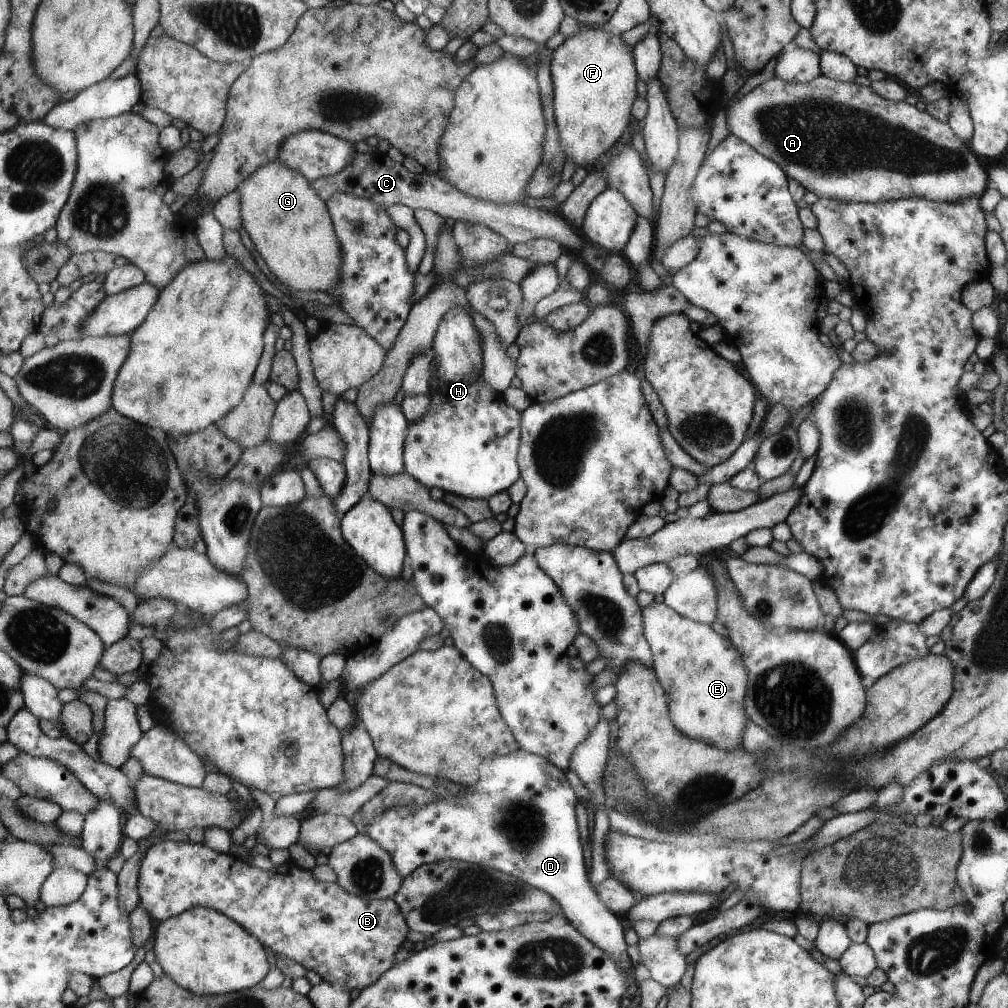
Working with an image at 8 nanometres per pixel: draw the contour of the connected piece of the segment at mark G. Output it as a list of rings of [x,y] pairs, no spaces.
[[[272,161],[257,166],[235,188],[239,194],[240,224],[253,240],[269,271],[295,291],[325,293],[339,282],[342,262],[338,238],[326,203],[311,188],[311,181],[297,170]]]

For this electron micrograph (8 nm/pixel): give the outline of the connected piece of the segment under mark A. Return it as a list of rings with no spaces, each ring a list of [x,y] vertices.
[[[822,75],[805,83],[783,82],[783,80],[773,77],[761,82],[748,93],[737,97],[734,102],[728,102],[723,110],[730,134],[733,134],[737,139],[741,139],[748,146],[753,147],[758,154],[765,156],[773,163],[777,163],[789,180],[792,179],[799,182],[805,188],[805,191],[814,193],[818,198],[824,197],[840,202],[869,203],[903,200],[903,198],[909,198],[909,196],[917,196],[917,198],[927,198],[927,200],[940,202],[959,202],[959,200],[963,201],[965,198],[979,200],[985,190],[990,187],[989,175],[985,174],[983,166],[979,166],[974,152],[970,150],[969,145],[963,144],[953,134],[946,122],[939,122],[939,120],[927,114],[926,111],[921,112],[915,106],[910,106],[904,101],[893,102],[883,99],[875,94],[870,86],[859,86],[859,84],[852,82],[836,82]]]

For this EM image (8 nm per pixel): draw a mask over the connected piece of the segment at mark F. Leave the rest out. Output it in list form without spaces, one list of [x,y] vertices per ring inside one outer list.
[[[584,26],[551,54],[552,106],[563,158],[586,171],[593,162],[619,141],[630,125],[631,106],[636,98],[637,72],[631,51],[619,35]]]

